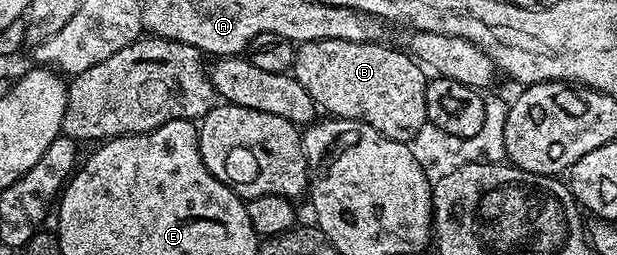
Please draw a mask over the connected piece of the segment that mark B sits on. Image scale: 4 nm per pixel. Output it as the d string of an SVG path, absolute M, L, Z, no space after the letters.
M310 41L296 47L291 74L314 97L321 112L338 119L357 119L399 143L409 144L415 134L428 122L426 113L426 85L429 76L425 68L407 50L395 51L383 42Z

